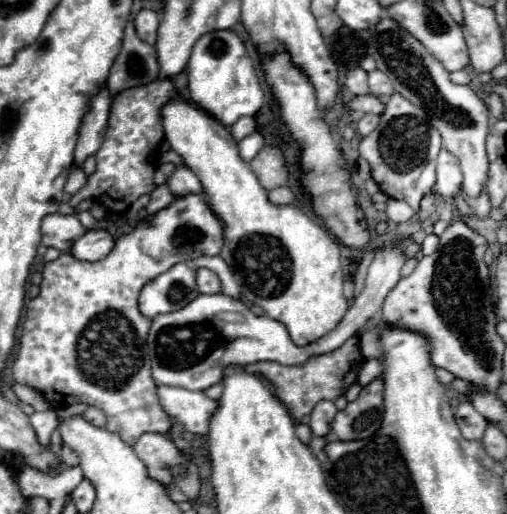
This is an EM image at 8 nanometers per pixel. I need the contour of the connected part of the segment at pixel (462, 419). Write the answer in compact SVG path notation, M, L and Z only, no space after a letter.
M463 401L457 407L455 421L461 429L461 435L469 441L479 441L483 437L483 431L487 429L487 419L483 415L479 415L469 401Z

